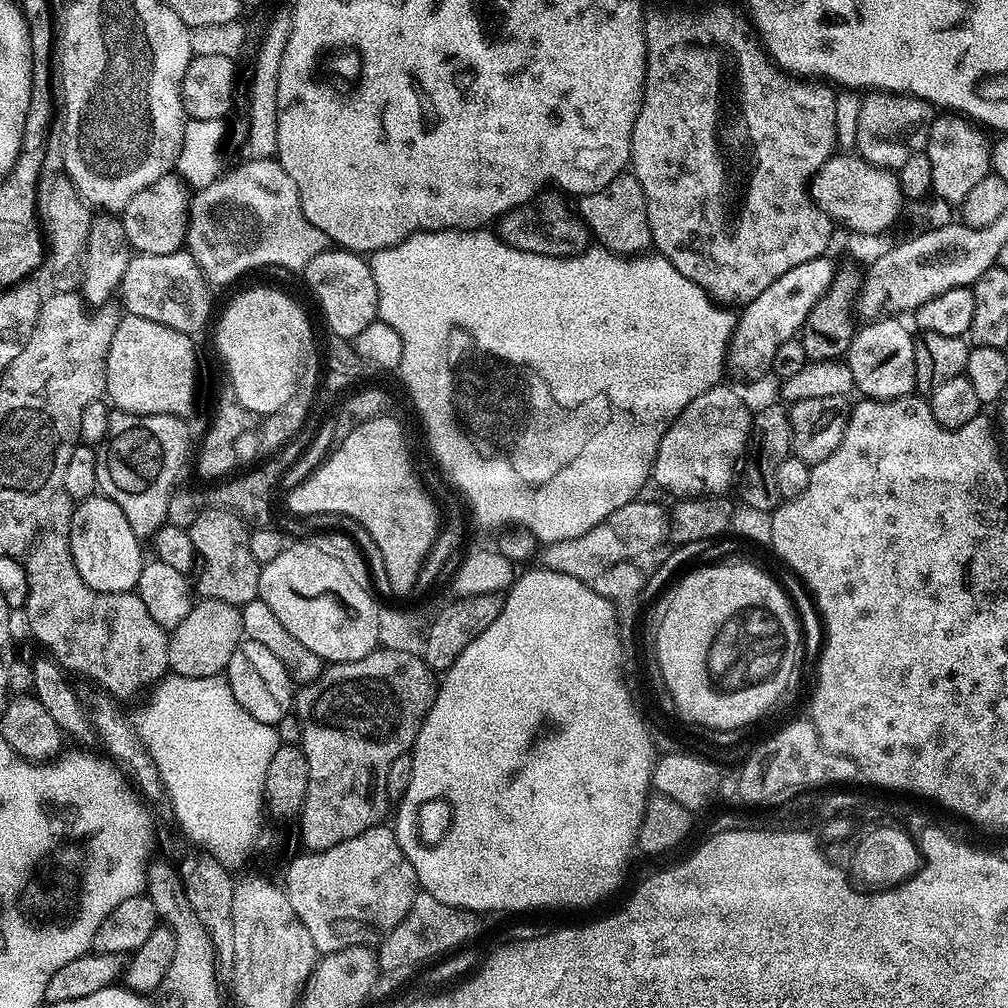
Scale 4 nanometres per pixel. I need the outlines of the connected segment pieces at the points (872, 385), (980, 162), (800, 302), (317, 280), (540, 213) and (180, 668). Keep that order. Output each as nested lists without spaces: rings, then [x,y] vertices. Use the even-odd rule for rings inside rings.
[[[876,318],[859,329],[852,337],[852,345],[846,353],[846,362],[850,366],[852,383],[861,397],[869,400],[897,400],[903,396],[911,396],[916,392],[916,379],[914,378],[914,346],[916,341],[913,333],[908,333],[904,324],[899,324],[896,318]]]
[[[940,114],[928,126],[928,143],[926,151],[933,166],[933,184],[931,191],[947,204],[959,206],[963,204],[966,194],[982,182],[992,172],[992,144],[987,140],[985,129],[961,114]]]
[[[822,255],[810,262],[802,262],[802,266],[794,266],[794,270],[786,270],[786,274],[770,282],[758,298],[743,305],[741,312],[744,313],[735,317],[732,339],[728,341],[726,368],[729,373],[733,372],[740,380],[760,380],[771,373],[778,346],[793,339],[803,329],[810,310],[814,310],[832,281],[834,264],[828,259],[827,255]]]
[[[339,246],[329,247],[328,251],[306,262],[302,276],[313,298],[320,303],[320,312],[333,337],[341,336],[347,342],[351,341],[362,334],[370,322],[378,319],[378,286],[374,282],[371,263],[361,253]]]
[[[541,190],[533,200],[512,208],[505,216],[495,221],[494,231],[503,244],[530,254],[543,256],[576,256],[590,244],[590,233],[584,225],[579,211],[563,200],[565,197],[556,190]]]
[[[200,598],[168,637],[168,666],[177,676],[206,678],[225,671],[231,655],[245,639],[240,608],[230,602]]]

